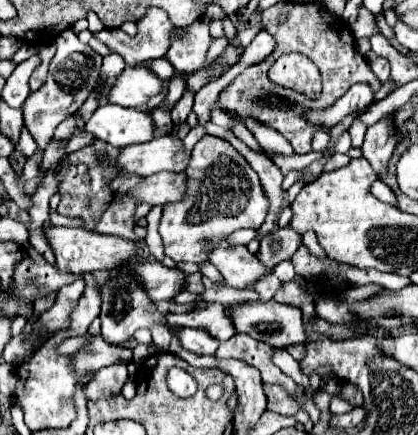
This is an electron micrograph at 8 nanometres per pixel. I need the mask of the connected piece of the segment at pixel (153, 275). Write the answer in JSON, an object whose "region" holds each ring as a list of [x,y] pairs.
{"region":[[[143,263],[137,267],[137,275],[141,275],[141,283],[145,283],[149,297],[159,301],[171,301],[175,295],[179,295],[187,287],[187,273],[181,269],[169,269],[161,263]]]}

